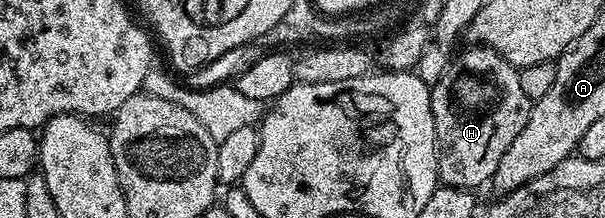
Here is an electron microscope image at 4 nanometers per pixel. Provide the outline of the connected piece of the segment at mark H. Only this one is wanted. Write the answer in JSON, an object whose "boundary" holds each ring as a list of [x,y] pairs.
{"boundary":[[[466,47],[462,54],[455,56],[447,65],[445,71],[440,75],[440,79],[434,84],[430,90],[430,102],[432,103],[432,119],[434,120],[434,139],[438,142],[438,179],[443,186],[451,189],[465,189],[467,191],[477,190],[477,185],[482,185],[493,178],[496,167],[500,167],[500,159],[504,159],[504,151],[508,151],[508,147],[512,147],[512,139],[516,139],[516,135],[520,135],[520,131],[524,131],[524,127],[528,123],[528,115],[532,108],[532,103],[528,99],[528,95],[524,95],[524,91],[520,88],[520,75],[518,69],[512,66],[502,58],[499,53],[487,49],[485,47]]]}

